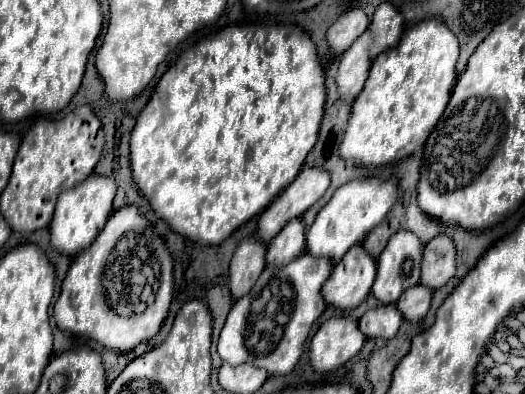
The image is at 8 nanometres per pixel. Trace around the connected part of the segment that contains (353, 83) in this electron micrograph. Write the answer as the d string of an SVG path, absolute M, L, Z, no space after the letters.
M365 31L341 57L335 83L345 103L353 103L367 81L367 73L371 67L369 45L371 45L371 31Z

